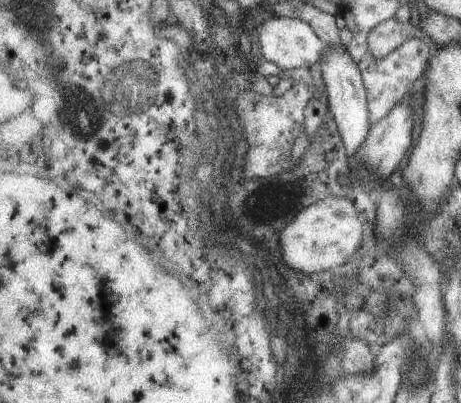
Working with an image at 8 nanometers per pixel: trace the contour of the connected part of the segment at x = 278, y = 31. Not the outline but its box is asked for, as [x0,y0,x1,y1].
[259,16,327,70]

